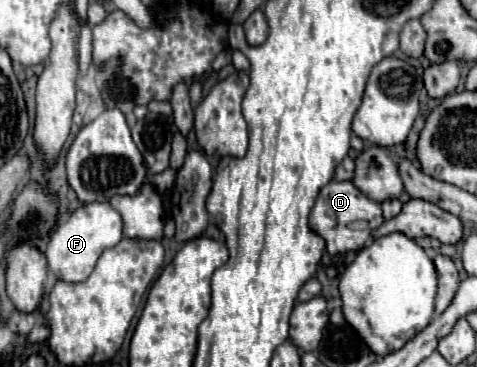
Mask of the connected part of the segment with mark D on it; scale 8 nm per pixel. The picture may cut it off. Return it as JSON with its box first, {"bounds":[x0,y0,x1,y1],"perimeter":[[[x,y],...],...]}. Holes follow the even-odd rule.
{"bounds":[310,182,384,254],"perimeter":[[[328,182],[316,200],[316,206],[310,212],[310,228],[314,228],[324,240],[326,250],[330,254],[340,252],[354,252],[364,246],[364,242],[372,236],[372,232],[384,222],[382,208],[378,202],[366,198],[352,182]],[[352,222],[366,222],[366,224],[352,224]]]}

